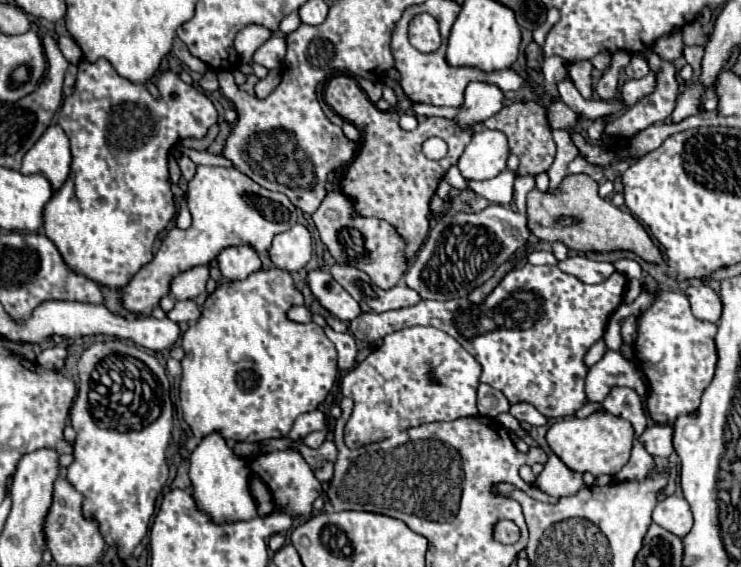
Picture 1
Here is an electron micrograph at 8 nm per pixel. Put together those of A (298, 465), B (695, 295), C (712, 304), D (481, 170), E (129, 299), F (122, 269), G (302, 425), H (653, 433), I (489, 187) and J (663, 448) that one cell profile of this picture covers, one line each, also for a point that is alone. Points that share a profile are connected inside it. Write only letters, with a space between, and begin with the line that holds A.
A
B C
D
E
F
G
H J
I

